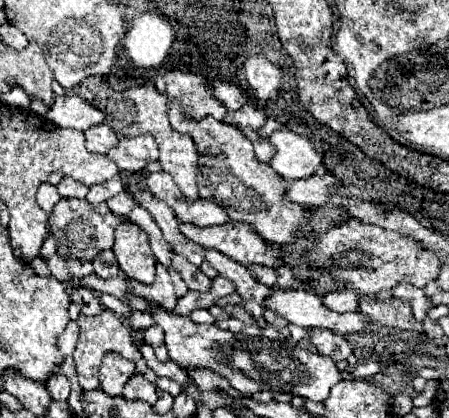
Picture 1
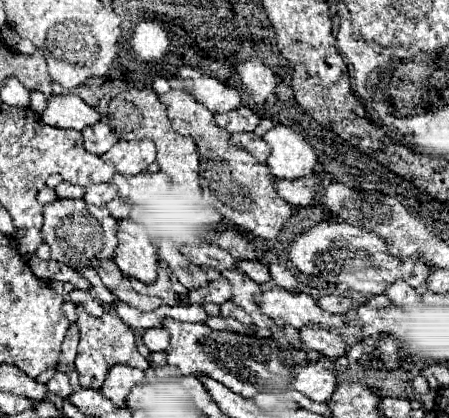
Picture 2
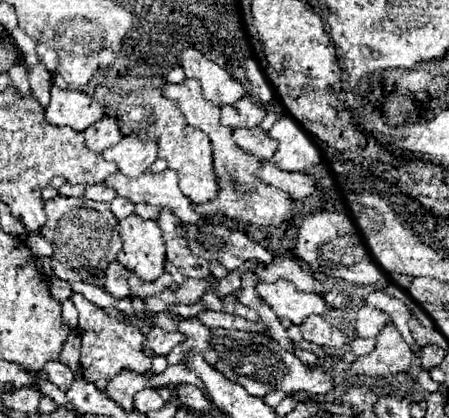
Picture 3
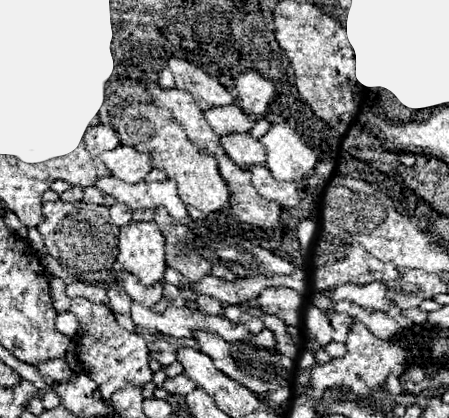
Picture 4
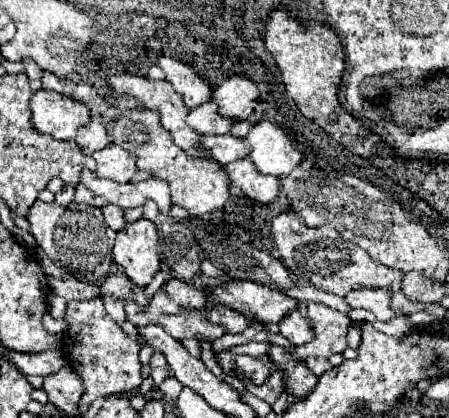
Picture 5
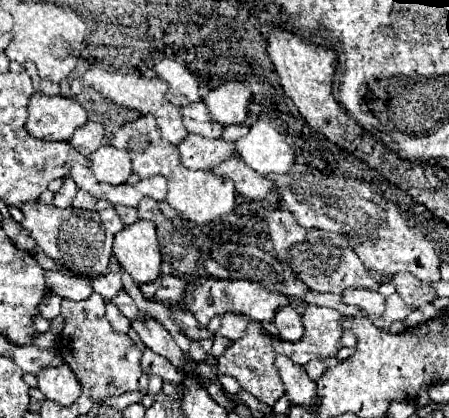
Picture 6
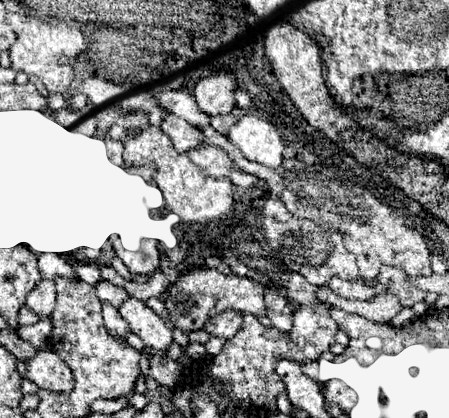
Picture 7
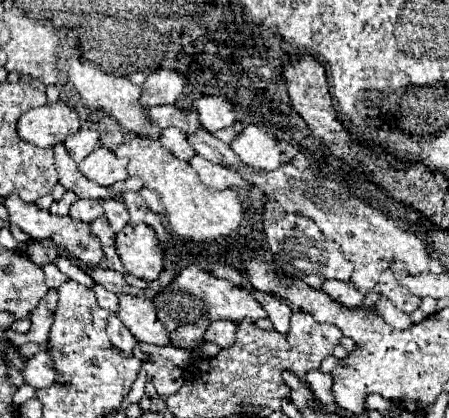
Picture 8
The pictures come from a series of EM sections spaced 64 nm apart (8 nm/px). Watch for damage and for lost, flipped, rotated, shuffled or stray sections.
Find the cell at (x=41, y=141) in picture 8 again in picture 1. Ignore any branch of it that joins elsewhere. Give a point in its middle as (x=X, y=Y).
(x=71, y=112)

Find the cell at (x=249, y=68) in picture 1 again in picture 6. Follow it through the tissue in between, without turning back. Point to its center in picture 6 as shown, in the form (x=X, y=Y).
(x=229, y=105)

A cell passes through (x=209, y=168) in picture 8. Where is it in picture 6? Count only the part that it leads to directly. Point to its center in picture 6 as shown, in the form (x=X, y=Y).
(x=251, y=186)

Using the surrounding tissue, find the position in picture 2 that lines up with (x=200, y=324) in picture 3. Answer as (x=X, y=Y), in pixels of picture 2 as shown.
(x=194, y=328)

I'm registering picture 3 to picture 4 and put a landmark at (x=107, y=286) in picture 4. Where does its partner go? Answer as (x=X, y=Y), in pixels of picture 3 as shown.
(x=106, y=283)

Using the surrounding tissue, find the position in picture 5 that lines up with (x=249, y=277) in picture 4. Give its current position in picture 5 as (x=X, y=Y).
(x=234, y=274)

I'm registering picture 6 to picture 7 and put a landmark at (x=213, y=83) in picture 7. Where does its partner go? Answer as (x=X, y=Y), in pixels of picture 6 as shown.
(x=220, y=97)

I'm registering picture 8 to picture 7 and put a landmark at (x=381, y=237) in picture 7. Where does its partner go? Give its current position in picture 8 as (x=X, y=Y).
(x=384, y=243)

